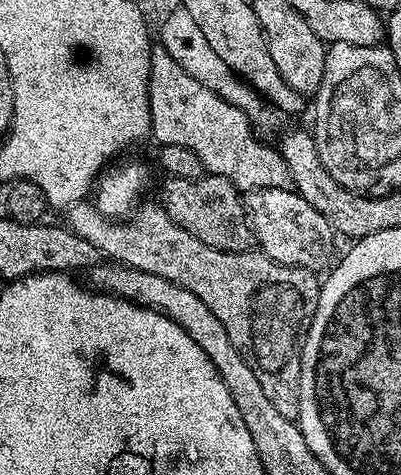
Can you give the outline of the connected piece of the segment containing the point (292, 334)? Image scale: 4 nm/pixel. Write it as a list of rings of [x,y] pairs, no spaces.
[[[84,199],[66,210],[65,225],[93,243],[104,258],[137,271],[149,271],[149,275],[161,275],[161,279],[193,291],[217,315],[221,327],[229,331],[233,347],[253,367],[253,375],[257,375],[269,403],[277,407],[280,415],[298,418],[303,340],[317,311],[320,278],[310,269],[277,263],[261,251],[226,253],[209,247],[177,227],[158,204],[146,205],[136,208],[126,219],[112,219]]]

